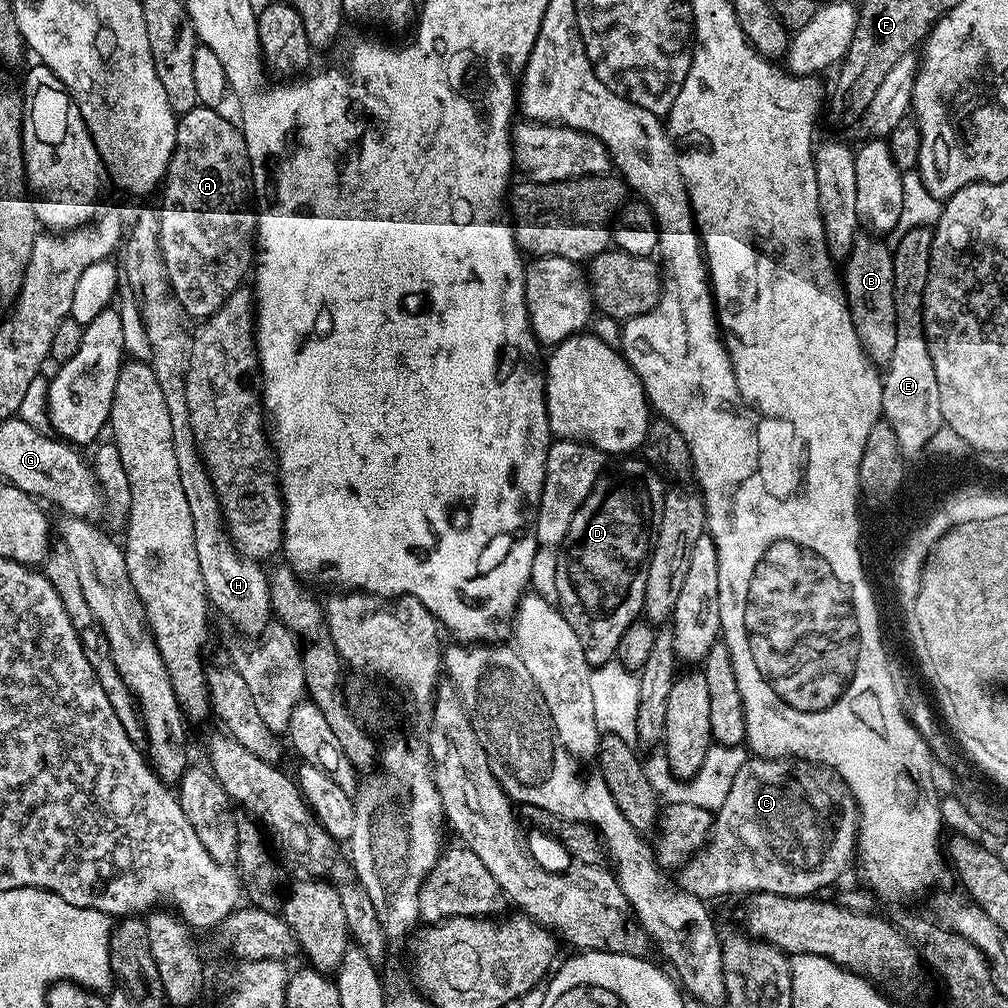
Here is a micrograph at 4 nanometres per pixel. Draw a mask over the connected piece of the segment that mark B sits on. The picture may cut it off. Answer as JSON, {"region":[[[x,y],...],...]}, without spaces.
{"region":[[[872,234],[857,235],[848,259],[842,264],[844,294],[848,297],[848,309],[858,330],[864,352],[873,365],[886,366],[890,354],[894,354],[894,341],[898,334],[898,322],[894,310],[894,262],[892,248],[883,239]]]}

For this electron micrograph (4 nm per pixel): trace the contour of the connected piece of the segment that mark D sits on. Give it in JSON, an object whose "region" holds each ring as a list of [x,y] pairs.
{"region":[[[624,458],[616,472],[601,475],[592,493],[579,506],[562,541],[565,552],[557,562],[557,594],[560,613],[570,622],[578,642],[582,642],[582,654],[586,654],[589,666],[607,664],[615,657],[618,641],[626,634],[626,626],[641,619],[646,594],[648,559],[656,545],[658,522],[664,505],[666,484],[661,473],[647,460]]]}

